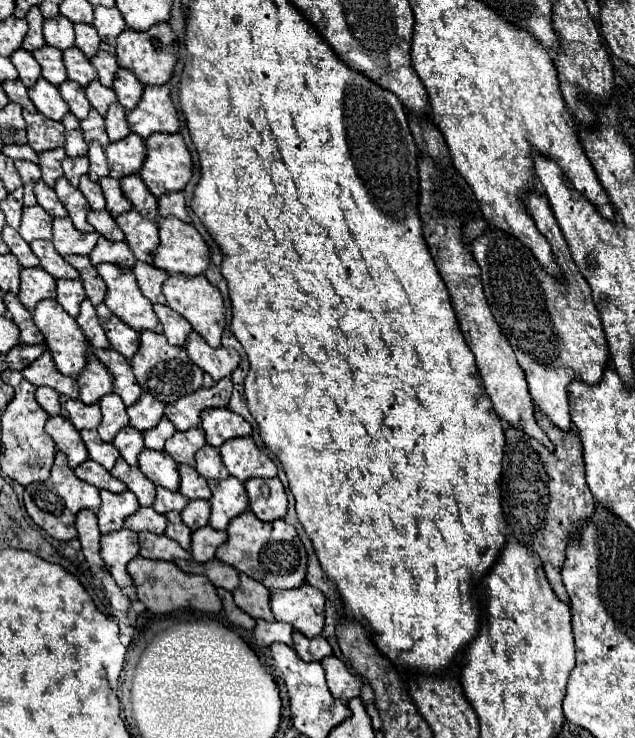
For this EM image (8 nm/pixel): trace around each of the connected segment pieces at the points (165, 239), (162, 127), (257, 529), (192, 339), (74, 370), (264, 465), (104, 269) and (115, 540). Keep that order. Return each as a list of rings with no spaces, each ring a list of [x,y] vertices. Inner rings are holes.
[[[172,216],[158,218],[160,244],[154,254],[154,266],[168,274],[184,274],[188,278],[204,274],[210,264],[210,250],[200,232]]]
[[[168,84],[144,86],[138,106],[128,112],[128,126],[142,138],[148,138],[154,132],[174,134],[180,130],[178,112],[170,100]]]
[[[252,510],[236,516],[228,526],[228,546],[220,546],[216,558],[238,572],[262,582],[270,590],[292,590],[304,584],[306,578],[306,550],[302,540],[298,538],[294,526],[284,520],[262,522],[254,516]]]
[[[194,330],[188,334],[188,342],[184,344],[184,348],[190,360],[196,362],[204,372],[208,372],[216,382],[230,376],[240,364],[240,354],[234,348],[212,348]]]
[[[56,300],[40,302],[34,308],[32,318],[44,334],[54,366],[66,376],[78,376],[86,366],[88,342],[84,340],[76,320],[68,316]]]
[[[234,438],[226,440],[220,446],[220,456],[224,460],[224,466],[232,476],[236,476],[240,482],[246,482],[248,478],[274,478],[276,476],[276,464],[262,452],[252,438]]]
[[[98,264],[96,270],[108,286],[104,304],[122,322],[126,322],[136,332],[142,332],[142,330],[152,330],[158,334],[162,332],[160,322],[156,320],[156,314],[152,310],[152,302],[148,302],[142,296],[134,280],[134,274],[130,270],[124,270],[112,264]]]
[[[128,528],[102,534],[100,554],[102,554],[106,568],[112,574],[114,582],[120,588],[132,586],[132,578],[126,572],[126,564],[138,556],[138,534]]]

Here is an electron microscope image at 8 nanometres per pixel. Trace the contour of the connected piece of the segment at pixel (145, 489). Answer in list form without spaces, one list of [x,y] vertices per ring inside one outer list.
[[[124,458],[116,460],[116,466],[110,470],[110,474],[118,480],[122,480],[128,490],[132,490],[140,502],[140,506],[152,506],[154,502],[154,494],[156,494],[156,486],[140,472],[140,468],[132,468],[126,464]]]

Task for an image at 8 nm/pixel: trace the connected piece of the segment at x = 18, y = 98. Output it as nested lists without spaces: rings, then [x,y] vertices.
[[[8,80],[8,82],[4,82],[2,86],[4,86],[6,96],[8,96],[12,102],[20,104],[20,106],[22,106],[24,110],[28,110],[28,112],[36,112],[36,108],[34,108],[32,100],[28,98],[26,86],[24,86],[20,80]]]

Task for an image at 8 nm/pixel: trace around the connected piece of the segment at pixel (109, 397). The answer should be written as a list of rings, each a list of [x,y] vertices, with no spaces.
[[[106,394],[100,400],[100,408],[102,408],[102,422],[98,426],[98,434],[104,442],[112,442],[114,436],[128,426],[128,414],[126,414],[126,406],[120,400],[120,396],[116,394]]]

